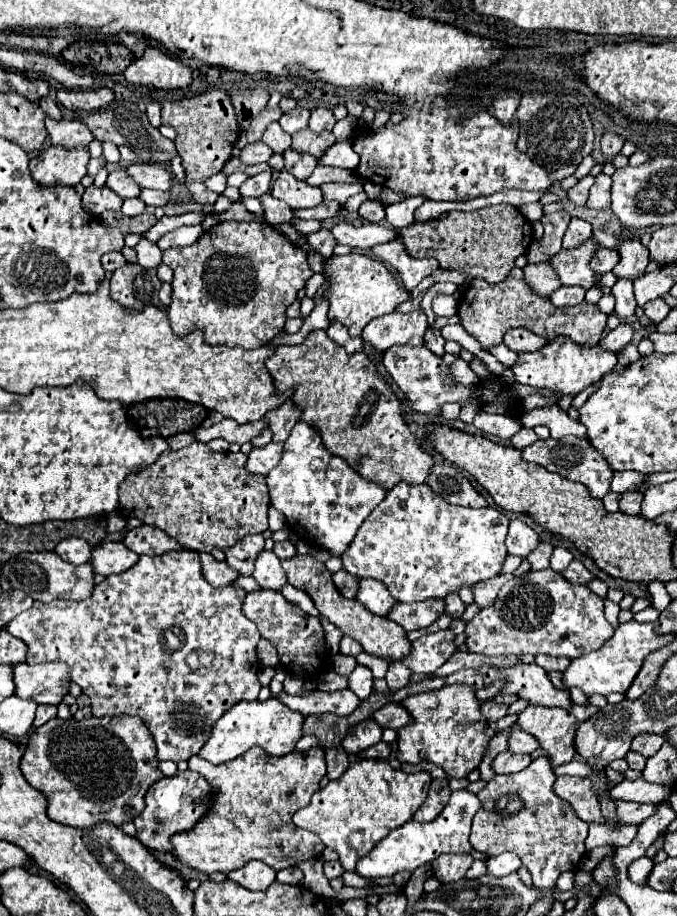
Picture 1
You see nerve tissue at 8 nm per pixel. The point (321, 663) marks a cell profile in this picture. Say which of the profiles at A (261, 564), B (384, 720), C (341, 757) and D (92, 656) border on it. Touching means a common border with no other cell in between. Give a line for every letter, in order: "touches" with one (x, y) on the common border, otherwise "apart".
A: touches (269, 589)
B: apart
C: apart
D: touches (249, 618)

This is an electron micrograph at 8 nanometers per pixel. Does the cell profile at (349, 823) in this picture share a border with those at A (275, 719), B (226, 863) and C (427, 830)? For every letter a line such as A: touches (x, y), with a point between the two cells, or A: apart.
A: apart
B: touches (307, 828)
C: touches (380, 840)

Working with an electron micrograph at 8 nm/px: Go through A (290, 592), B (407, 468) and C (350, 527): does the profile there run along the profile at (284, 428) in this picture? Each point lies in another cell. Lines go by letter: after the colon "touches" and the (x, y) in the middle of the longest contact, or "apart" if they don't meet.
A: apart
B: touches (296, 408)
C: touches (291, 430)

